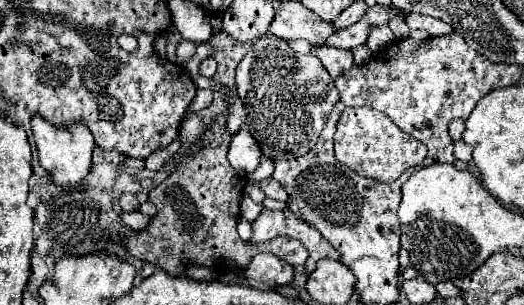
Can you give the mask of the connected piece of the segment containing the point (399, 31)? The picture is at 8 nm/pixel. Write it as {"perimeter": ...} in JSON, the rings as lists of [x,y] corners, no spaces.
{"perimeter":[[[398,18],[398,20],[392,20],[392,22],[390,22],[390,28],[392,28],[396,40],[408,38],[410,36],[410,30],[408,30],[406,22],[400,20],[400,18]]]}

